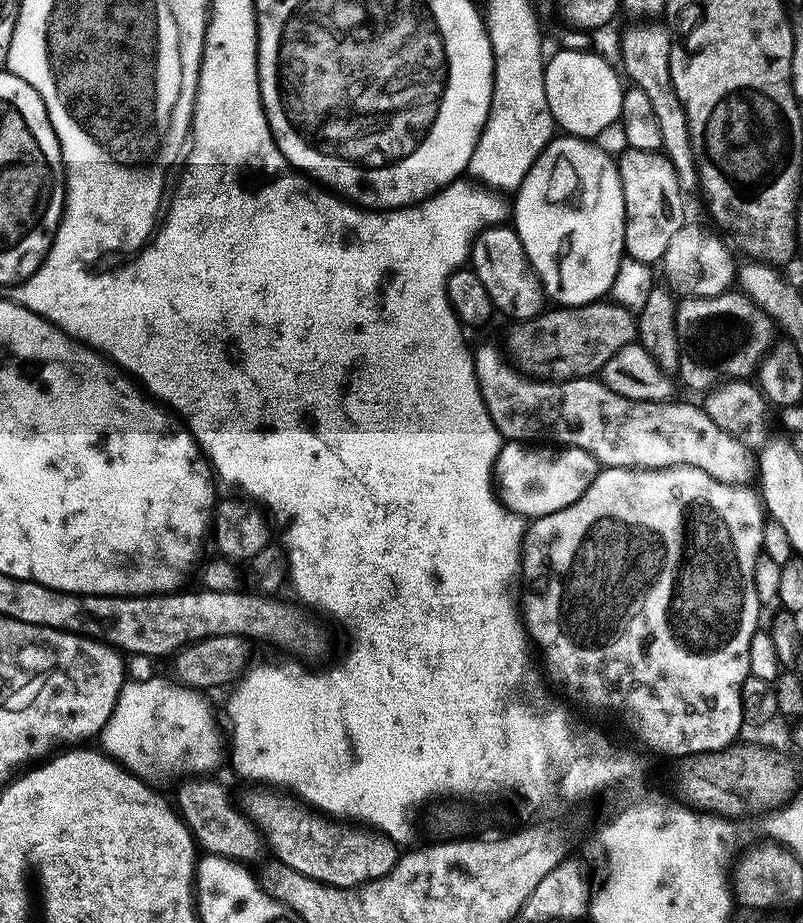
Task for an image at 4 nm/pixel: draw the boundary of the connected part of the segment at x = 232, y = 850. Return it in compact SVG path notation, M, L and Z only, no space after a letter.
M192 780L176 792L175 807L184 825L191 832L193 840L207 855L221 856L235 860L245 866L252 866L255 860L263 861L266 856L266 841L260 829L248 819L239 807L232 805L228 792L216 780Z

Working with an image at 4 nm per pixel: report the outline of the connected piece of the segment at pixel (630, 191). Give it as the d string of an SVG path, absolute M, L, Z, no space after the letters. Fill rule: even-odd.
M637 148L618 156L622 198L624 199L624 251L633 260L649 266L663 261L670 238L686 223L684 198L672 163L663 151L647 152Z

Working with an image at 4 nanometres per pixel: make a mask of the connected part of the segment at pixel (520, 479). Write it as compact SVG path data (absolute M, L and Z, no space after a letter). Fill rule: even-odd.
M504 442L496 459L494 484L507 507L525 518L535 518L562 510L582 498L597 471L598 461L582 448Z

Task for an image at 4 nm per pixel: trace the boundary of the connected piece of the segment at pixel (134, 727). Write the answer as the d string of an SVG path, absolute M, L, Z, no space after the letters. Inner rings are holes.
M136 680L125 683L116 699L114 710L99 733L103 751L113 760L128 766L131 760L144 758L147 755L158 763L176 764L184 759L188 768L212 768L216 764L216 736L212 730L212 718L208 714L208 704L201 693L195 688L185 688L184 685L164 680Z

